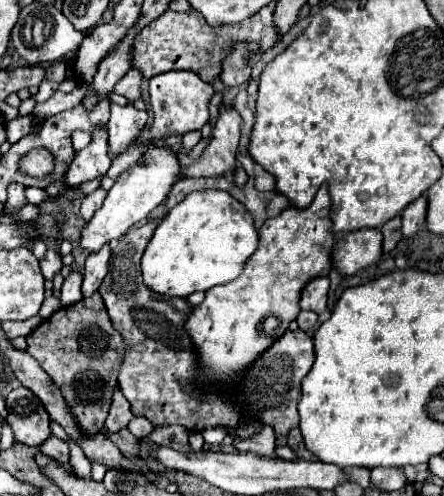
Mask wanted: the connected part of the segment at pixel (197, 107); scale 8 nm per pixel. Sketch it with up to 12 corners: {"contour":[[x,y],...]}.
{"contour":[[194,72],[150,78],[154,124],[138,142],[208,122],[214,88]]}

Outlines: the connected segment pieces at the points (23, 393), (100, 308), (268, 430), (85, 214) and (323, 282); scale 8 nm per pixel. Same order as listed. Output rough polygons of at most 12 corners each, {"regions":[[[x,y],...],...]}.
{"regions":[[[30,390],[6,396],[16,442],[40,446],[50,416]],[[102,296],[26,342],[86,434],[108,416],[124,354]],[[272,426],[258,434],[232,438],[238,452],[256,452],[276,458],[276,436]],[[94,190],[82,200],[80,214],[86,222],[102,206],[106,192]],[[328,276],[314,278],[302,292],[300,308],[328,310]]]}

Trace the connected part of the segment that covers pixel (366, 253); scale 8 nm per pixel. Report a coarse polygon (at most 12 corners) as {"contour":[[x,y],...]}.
{"contour":[[380,228],[336,240],[334,268],[352,276],[382,256]]}

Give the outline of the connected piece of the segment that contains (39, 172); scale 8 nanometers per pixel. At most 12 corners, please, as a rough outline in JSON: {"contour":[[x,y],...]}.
{"contour":[[46,148],[30,150],[20,160],[20,172],[46,178],[56,156]]}

